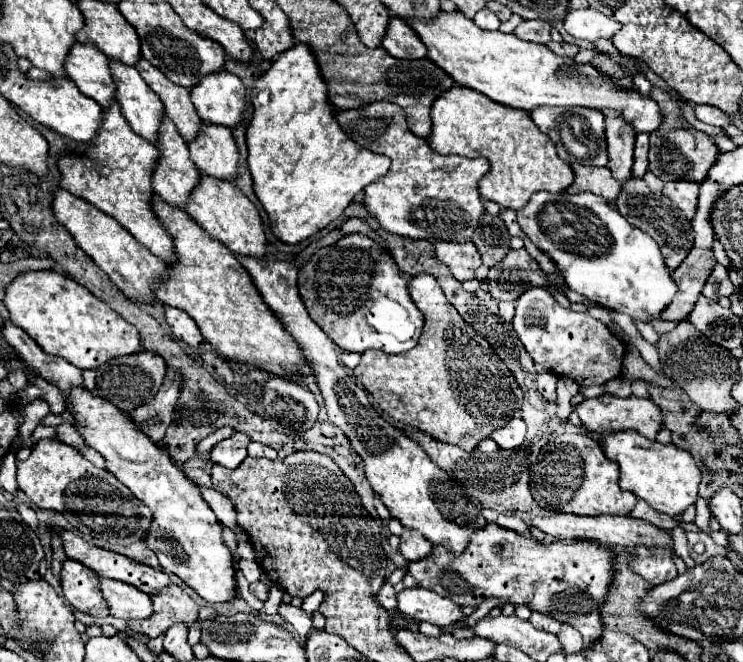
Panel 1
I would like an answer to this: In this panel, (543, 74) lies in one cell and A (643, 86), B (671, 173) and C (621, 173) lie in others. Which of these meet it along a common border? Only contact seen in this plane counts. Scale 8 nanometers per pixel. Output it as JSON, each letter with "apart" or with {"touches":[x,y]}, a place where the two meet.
{"A":{"touches":[641,93]},"B":{"touches":[659,112]},"C":{"touches":[621,116]}}

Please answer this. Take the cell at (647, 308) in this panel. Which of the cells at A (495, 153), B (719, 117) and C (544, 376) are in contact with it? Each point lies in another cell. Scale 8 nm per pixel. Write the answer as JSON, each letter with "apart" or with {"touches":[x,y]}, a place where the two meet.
{"A":{"touches":[539,191]},"B":"apart","C":"apart"}

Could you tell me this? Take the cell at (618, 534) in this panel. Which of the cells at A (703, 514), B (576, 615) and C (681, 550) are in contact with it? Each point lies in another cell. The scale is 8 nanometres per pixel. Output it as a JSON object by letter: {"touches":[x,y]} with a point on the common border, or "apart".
{"A":"apart","B":{"touches":[581,538]},"C":{"touches":[672,539]}}

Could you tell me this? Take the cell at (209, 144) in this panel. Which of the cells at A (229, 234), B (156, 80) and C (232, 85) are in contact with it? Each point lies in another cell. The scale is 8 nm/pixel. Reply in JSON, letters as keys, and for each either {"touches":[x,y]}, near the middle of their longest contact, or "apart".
{"A":{"touches":[215,177]},"B":{"touches":[197,133]},"C":{"touches":[216,124]}}

